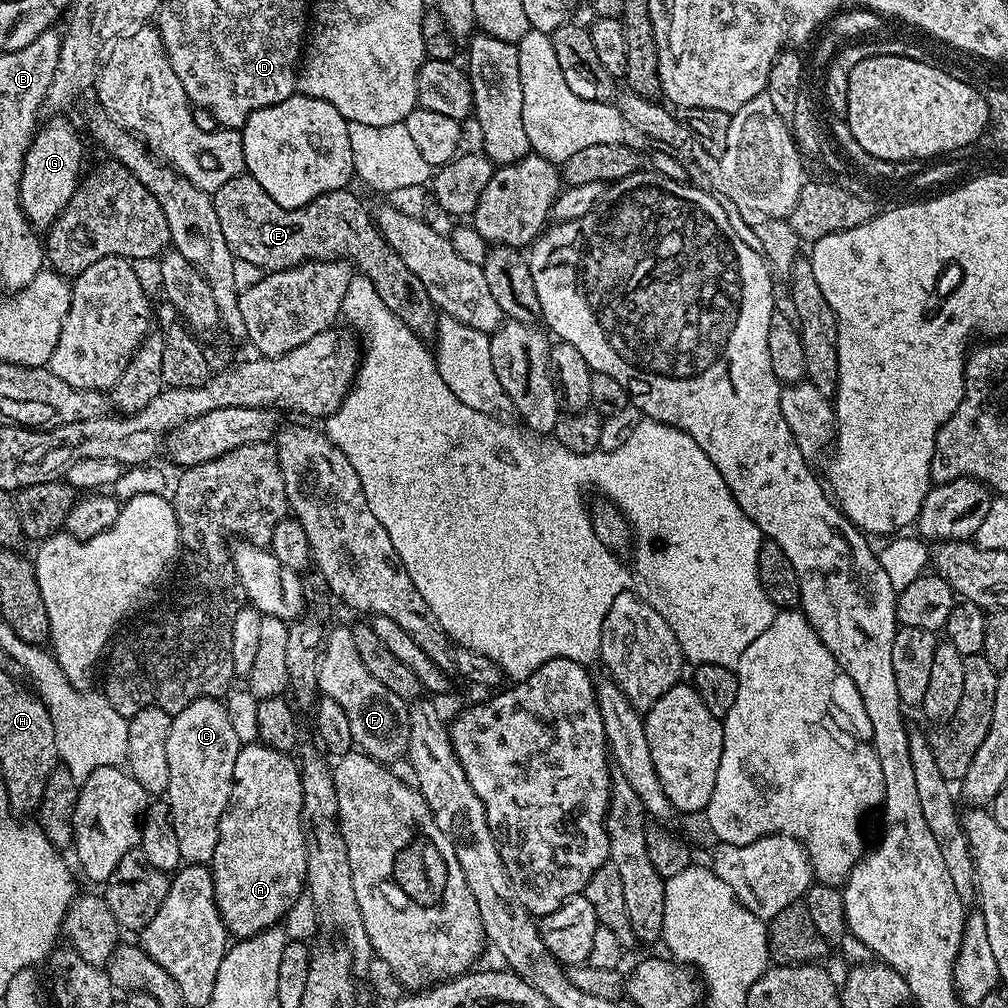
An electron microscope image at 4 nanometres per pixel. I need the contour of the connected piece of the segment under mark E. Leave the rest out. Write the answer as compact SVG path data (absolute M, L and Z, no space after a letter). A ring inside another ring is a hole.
M241 174L230 178L230 182L225 182L217 192L211 193L214 202L214 210L218 210L218 222L222 226L222 235L226 237L226 246L230 246L233 256L238 260L254 262L254 266L263 270L265 273L277 272L283 268L292 268L295 264L302 264L305 260L317 258L343 258L352 265L359 275L368 279L374 286L378 298L410 330L421 338L428 338L436 331L438 323L438 312L434 307L430 294L426 294L426 286L412 271L406 270L402 258L392 251L384 243L384 237L377 230L374 223L373 213L368 212L368 208L352 193L348 188L339 188L333 192L322 194L314 198L306 206L301 208L283 208L258 186L254 177Z

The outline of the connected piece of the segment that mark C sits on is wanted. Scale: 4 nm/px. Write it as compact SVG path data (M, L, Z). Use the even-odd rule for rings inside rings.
M207 696L190 702L186 710L172 716L170 734L166 738L166 762L170 765L170 782L166 799L168 811L172 814L174 834L178 838L180 859L184 864L211 865L214 858L214 846L218 846L218 826L232 793L234 762L238 762L241 750L238 734L230 726L228 709L219 699Z

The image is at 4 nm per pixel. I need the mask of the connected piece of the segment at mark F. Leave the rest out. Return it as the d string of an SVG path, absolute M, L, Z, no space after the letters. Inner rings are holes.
M333 627L328 634L328 641L324 643L324 653L320 659L320 669L318 670L319 691L323 695L334 698L342 710L346 710L346 718L350 718L350 734L353 745L367 756L373 756L381 762L392 762L405 755L408 750L408 709L409 705L394 690L382 686L366 666L362 666L362 658L358 656L358 646L354 646L351 627Z

